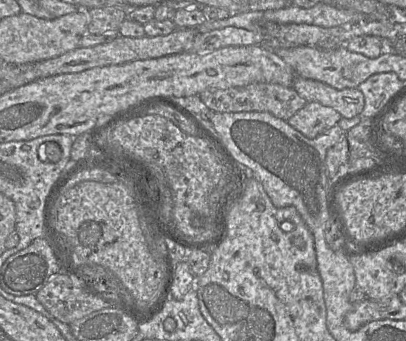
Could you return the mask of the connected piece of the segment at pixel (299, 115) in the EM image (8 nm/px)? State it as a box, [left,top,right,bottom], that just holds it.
[287,102,342,138]

